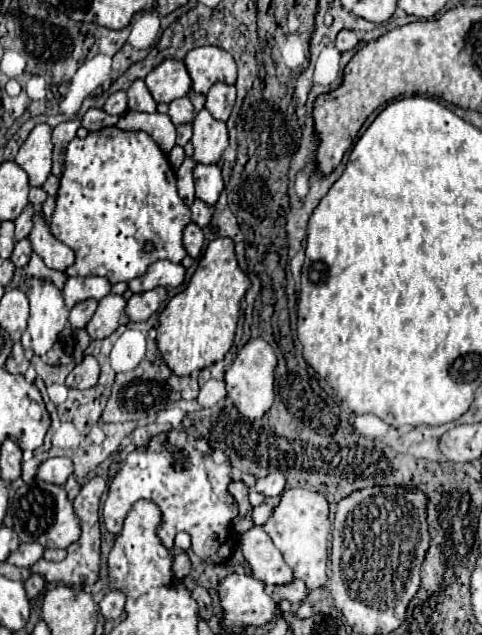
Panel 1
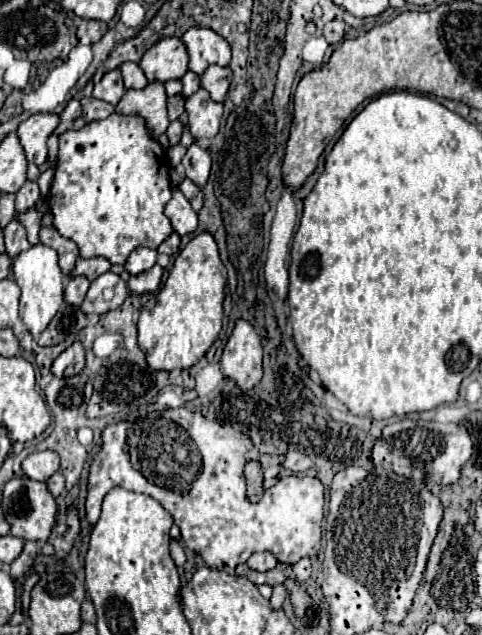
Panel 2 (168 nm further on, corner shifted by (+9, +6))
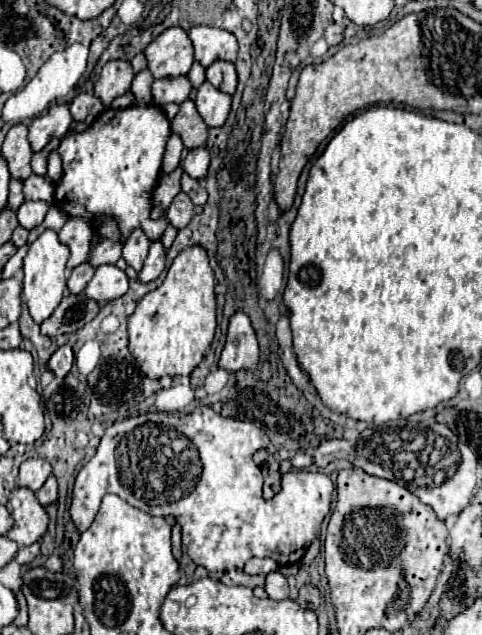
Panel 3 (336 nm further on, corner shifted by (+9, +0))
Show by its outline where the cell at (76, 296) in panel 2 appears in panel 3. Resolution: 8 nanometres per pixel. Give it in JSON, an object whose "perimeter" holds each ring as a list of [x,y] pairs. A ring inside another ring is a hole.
{"perimeter":[[[88,262],[76,266],[76,268],[72,270],[70,278],[68,278],[68,290],[70,290],[72,294],[82,294],[92,276],[94,276],[94,268],[92,268]]]}

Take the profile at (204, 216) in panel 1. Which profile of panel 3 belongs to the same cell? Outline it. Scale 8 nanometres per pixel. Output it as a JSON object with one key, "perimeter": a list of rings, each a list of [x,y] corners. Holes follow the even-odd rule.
{"perimeter":[[[184,174],[184,176],[182,176],[182,190],[190,196],[190,200],[192,200],[196,206],[204,206],[204,204],[206,204],[208,194],[206,194],[206,188],[202,186],[200,180],[194,180],[194,178],[190,178],[188,174]]]}

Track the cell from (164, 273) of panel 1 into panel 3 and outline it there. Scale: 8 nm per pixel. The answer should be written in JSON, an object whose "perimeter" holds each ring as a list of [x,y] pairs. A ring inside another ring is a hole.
{"perimeter":[[[134,230],[122,248],[122,256],[136,272],[142,270],[146,254],[150,250],[150,240],[142,234],[142,230]]]}

